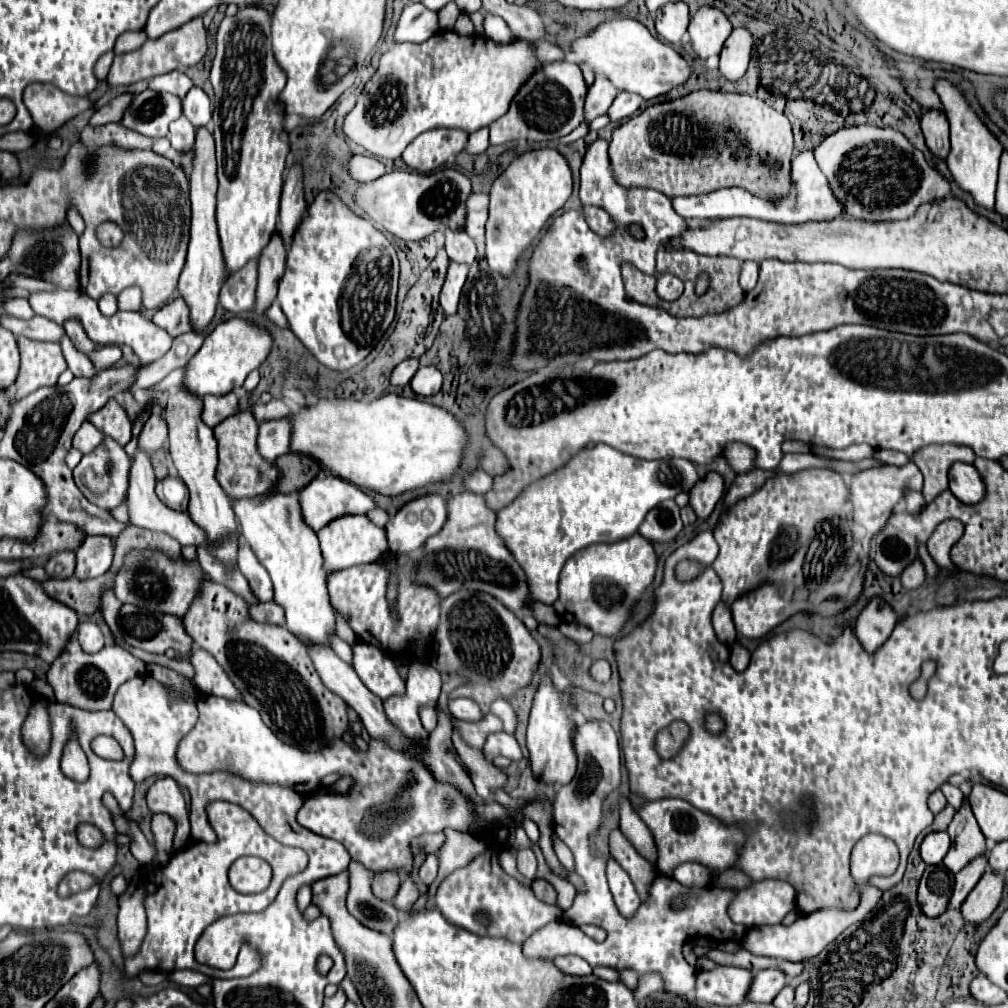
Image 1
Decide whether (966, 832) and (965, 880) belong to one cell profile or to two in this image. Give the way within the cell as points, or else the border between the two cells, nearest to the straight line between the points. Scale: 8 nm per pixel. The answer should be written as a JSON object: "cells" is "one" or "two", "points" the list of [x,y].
{"cells":"two","points":[[955,874],[958,874],[962,869],[965,869],[966,865],[969,865],[970,861],[973,861],[976,857],[982,856],[983,854],[987,854]]}

